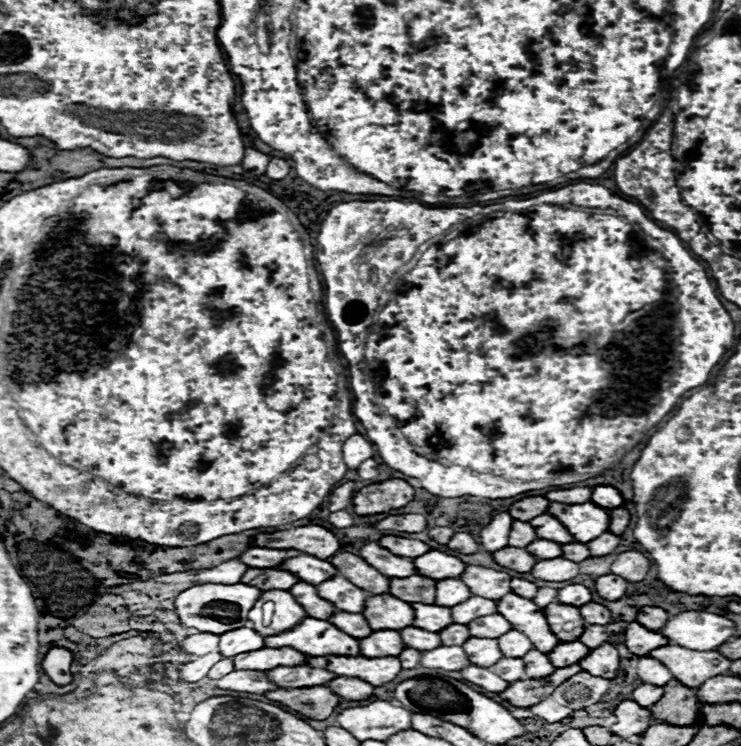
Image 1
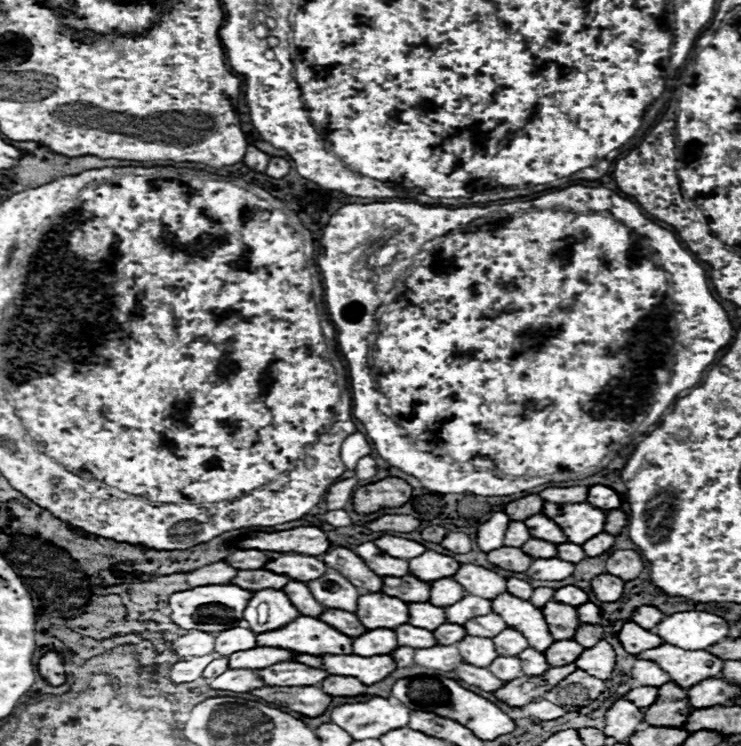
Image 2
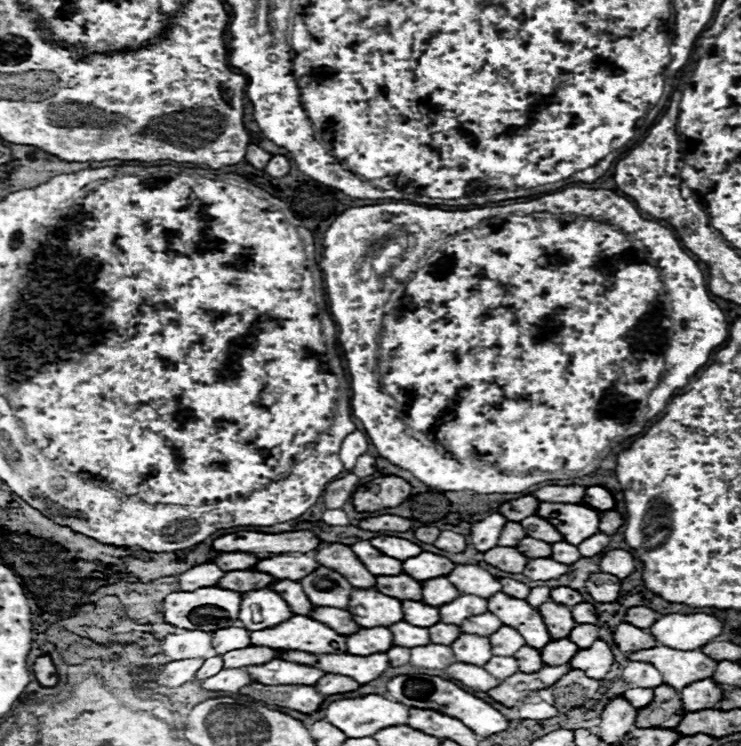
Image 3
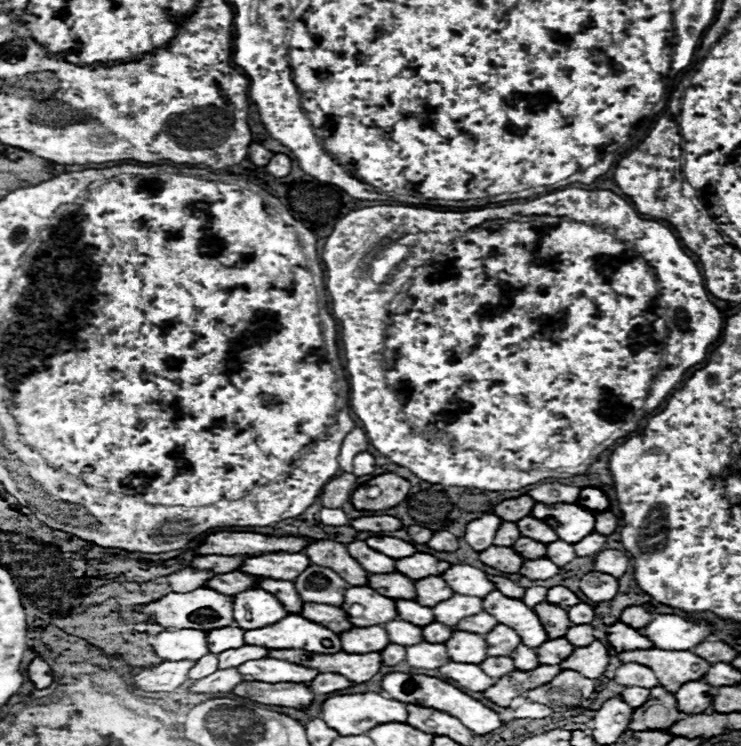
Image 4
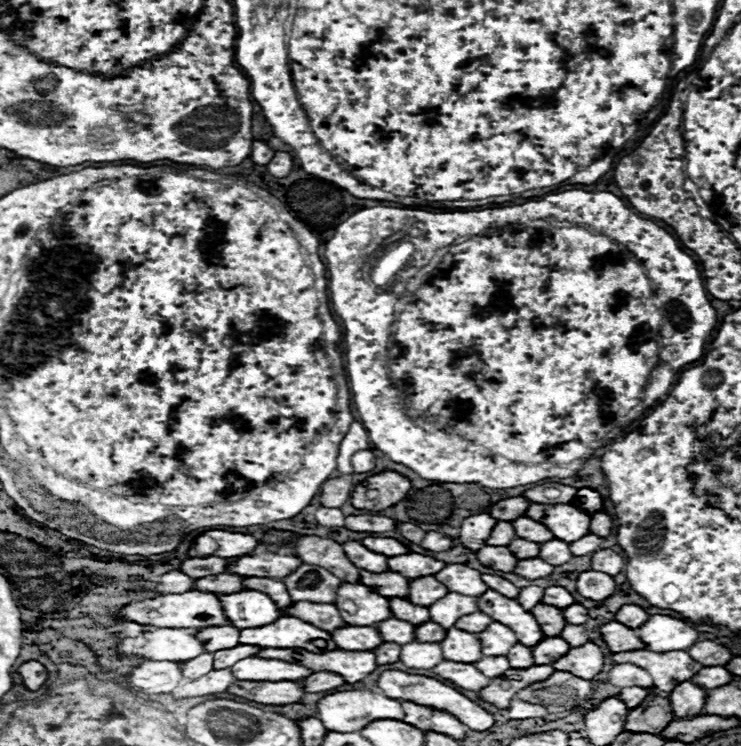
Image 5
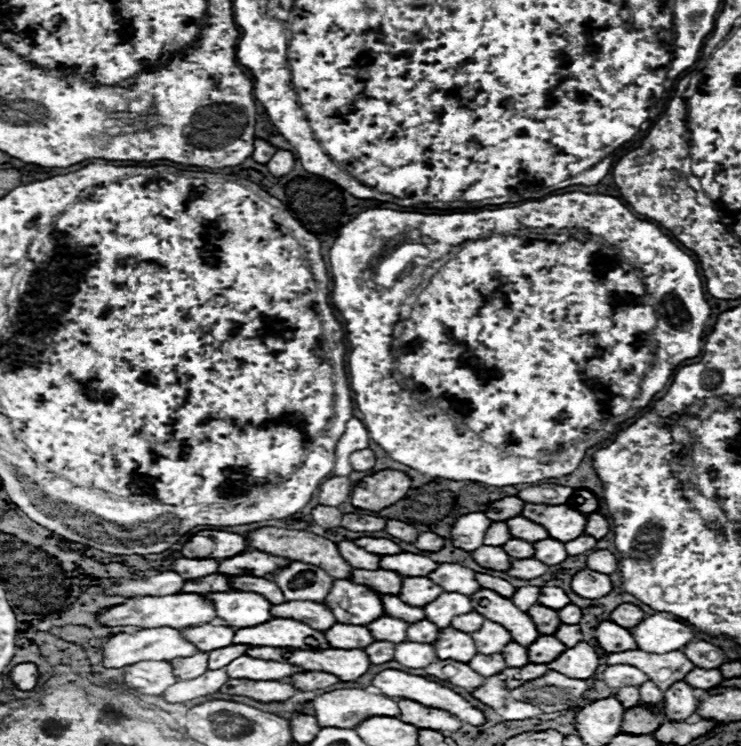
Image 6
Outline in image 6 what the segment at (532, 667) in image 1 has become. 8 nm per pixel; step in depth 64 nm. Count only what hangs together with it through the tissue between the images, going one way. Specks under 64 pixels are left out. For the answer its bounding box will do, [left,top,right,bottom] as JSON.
[502,642,530,668]

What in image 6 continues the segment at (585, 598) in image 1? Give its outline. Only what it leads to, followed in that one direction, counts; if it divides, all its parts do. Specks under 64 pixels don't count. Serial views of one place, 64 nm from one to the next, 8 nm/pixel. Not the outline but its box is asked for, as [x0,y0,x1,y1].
[540,586,570,610]

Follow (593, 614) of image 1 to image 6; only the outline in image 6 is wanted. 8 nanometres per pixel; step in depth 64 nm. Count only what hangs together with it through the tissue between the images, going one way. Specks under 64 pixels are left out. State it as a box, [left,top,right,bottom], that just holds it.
[560,604,584,624]

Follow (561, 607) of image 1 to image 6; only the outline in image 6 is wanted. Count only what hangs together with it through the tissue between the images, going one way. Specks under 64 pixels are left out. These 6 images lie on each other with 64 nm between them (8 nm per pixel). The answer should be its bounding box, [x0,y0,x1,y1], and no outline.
[528,604,562,634]

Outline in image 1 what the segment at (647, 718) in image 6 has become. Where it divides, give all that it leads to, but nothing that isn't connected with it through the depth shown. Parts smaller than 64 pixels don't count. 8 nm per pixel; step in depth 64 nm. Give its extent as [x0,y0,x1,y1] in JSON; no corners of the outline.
[652,680,702,724]

